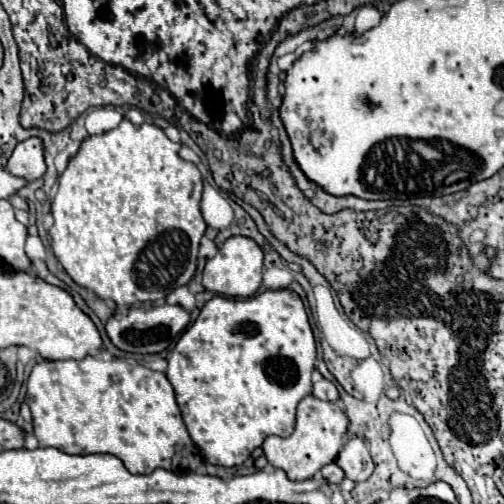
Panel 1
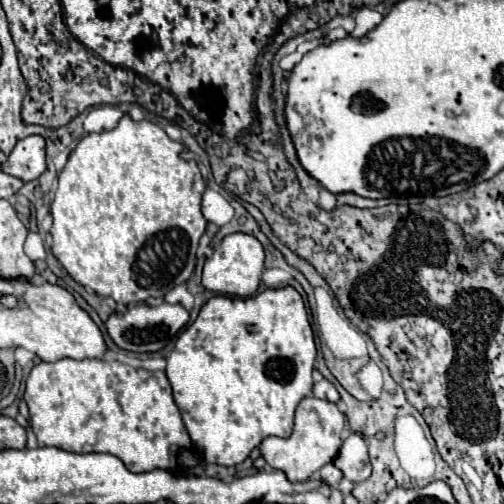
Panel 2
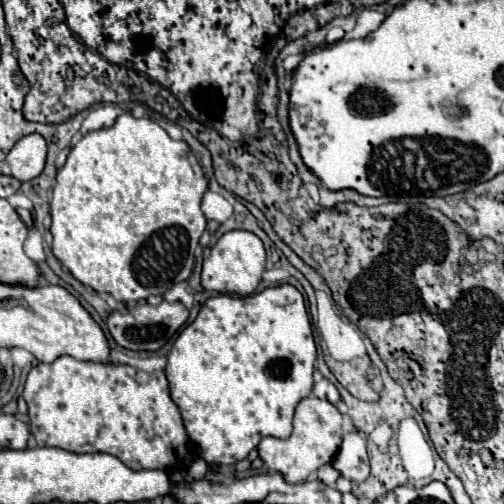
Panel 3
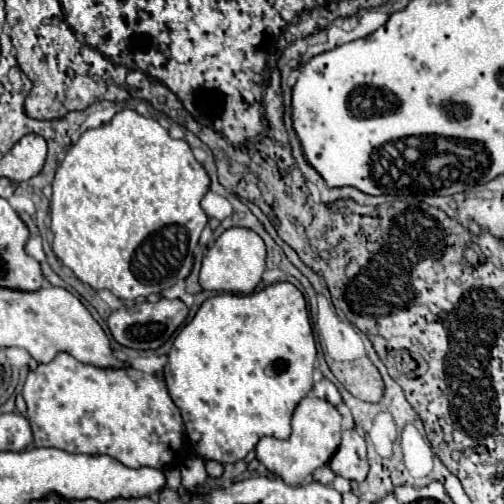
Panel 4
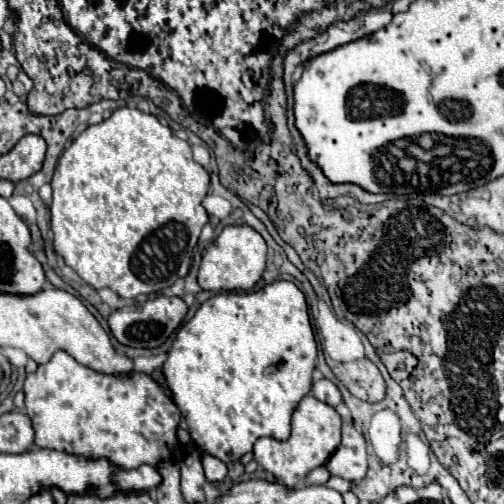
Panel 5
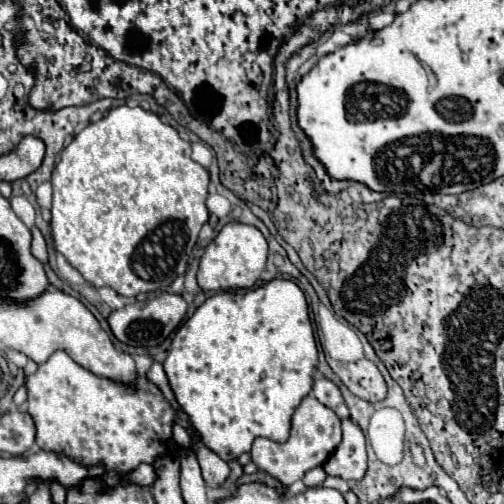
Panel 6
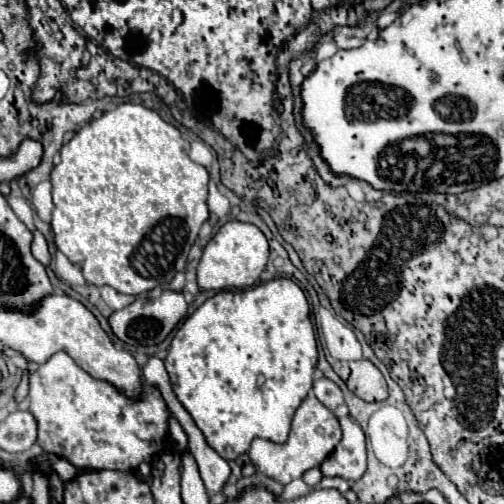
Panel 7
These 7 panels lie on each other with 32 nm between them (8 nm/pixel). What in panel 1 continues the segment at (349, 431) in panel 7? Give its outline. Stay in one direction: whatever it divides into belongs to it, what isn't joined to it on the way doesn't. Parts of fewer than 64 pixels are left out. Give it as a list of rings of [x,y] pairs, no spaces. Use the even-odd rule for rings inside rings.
[[[348,438],[342,452],[336,458],[336,464],[346,472],[346,478],[354,482],[368,480],[374,472],[374,462],[368,452],[368,446],[360,438]]]

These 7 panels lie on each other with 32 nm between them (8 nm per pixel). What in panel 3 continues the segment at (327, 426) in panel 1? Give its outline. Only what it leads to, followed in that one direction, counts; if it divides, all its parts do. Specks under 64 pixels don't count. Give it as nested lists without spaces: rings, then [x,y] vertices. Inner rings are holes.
[[[308,396],[296,406],[292,436],[286,440],[272,436],[264,438],[258,444],[258,454],[270,470],[284,474],[284,478],[290,484],[298,484],[306,482],[320,466],[332,462],[332,456],[336,456],[340,442],[342,442],[342,414],[338,412],[338,408],[328,400]]]

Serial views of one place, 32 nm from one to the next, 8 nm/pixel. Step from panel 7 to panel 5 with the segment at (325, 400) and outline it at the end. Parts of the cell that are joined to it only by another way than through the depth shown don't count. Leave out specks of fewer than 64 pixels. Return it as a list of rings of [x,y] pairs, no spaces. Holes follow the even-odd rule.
[[[326,378],[314,382],[312,394],[314,394],[318,400],[322,400],[322,402],[326,402],[326,404],[330,404],[330,406],[338,406],[338,404],[342,402],[340,390],[338,390],[330,380],[326,380]]]

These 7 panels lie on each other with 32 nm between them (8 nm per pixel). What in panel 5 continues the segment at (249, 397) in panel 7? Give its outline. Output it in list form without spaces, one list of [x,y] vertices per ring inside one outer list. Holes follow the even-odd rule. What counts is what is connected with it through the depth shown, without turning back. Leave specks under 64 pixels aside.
[[[276,280],[256,292],[216,294],[206,300],[194,318],[176,334],[162,372],[172,400],[182,412],[194,448],[230,464],[250,452],[254,442],[262,436],[276,440],[286,440],[290,436],[292,412],[312,390],[316,354],[318,350],[304,294],[296,284]]]

